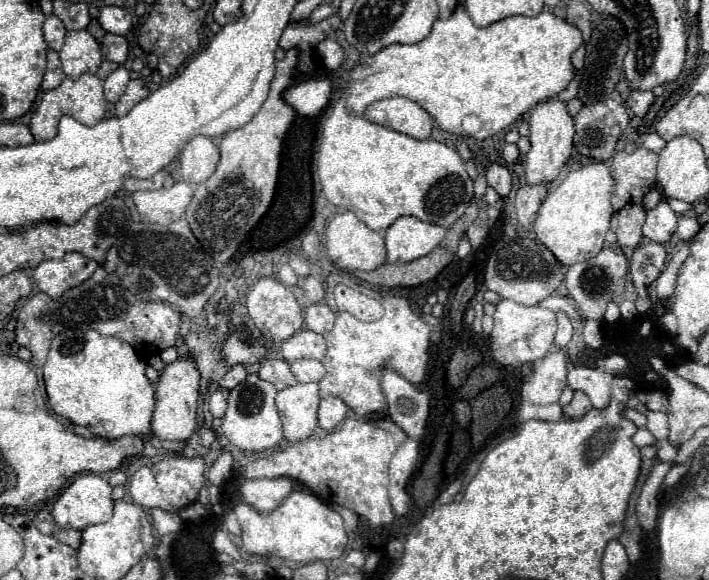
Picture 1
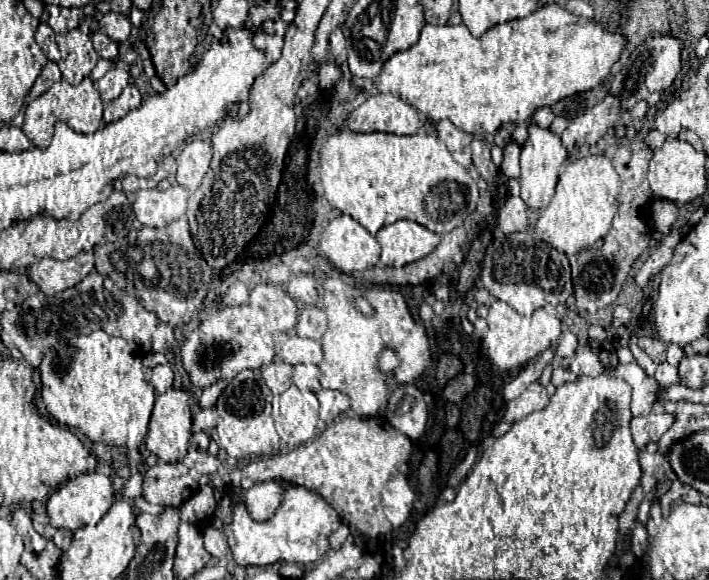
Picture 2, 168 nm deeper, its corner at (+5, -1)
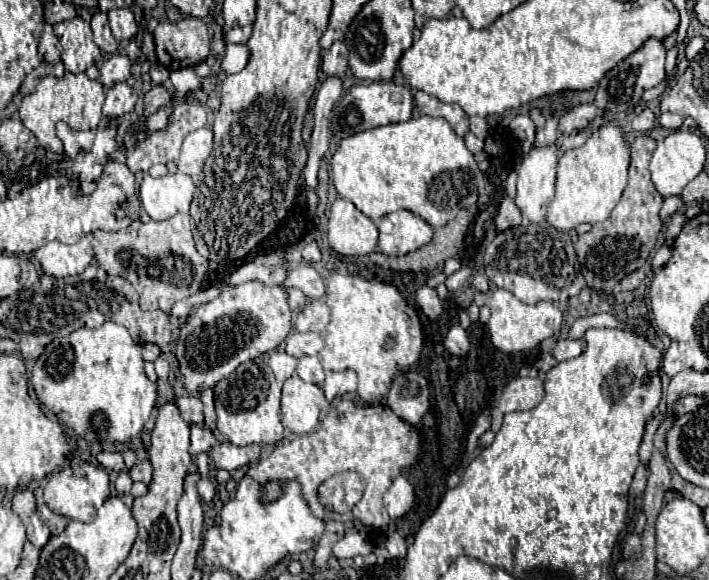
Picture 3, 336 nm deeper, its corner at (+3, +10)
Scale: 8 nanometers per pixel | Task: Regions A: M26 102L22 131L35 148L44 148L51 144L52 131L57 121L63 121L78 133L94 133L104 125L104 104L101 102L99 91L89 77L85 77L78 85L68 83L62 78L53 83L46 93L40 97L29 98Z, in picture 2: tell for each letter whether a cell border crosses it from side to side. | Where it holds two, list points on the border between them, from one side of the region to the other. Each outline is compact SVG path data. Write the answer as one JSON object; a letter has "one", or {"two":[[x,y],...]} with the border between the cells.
{"A":"one"}

